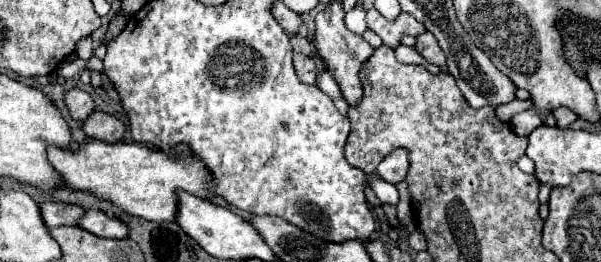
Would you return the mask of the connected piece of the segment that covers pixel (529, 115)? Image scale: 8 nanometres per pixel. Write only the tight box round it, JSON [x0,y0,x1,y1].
[510,110,542,136]

